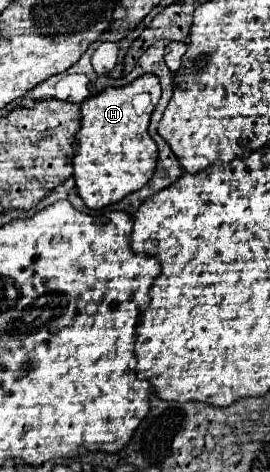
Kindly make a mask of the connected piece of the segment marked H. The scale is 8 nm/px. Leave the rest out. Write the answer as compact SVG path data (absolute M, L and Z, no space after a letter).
M144 73L142 77L134 79L130 85L124 87L106 87L98 95L92 95L80 103L80 129L76 133L76 157L72 159L74 165L74 179L78 195L84 199L84 203L90 209L102 209L106 205L112 205L126 197L132 191L142 189L156 167L158 161L158 147L148 137L148 123L150 115L160 99L160 81L154 73Z

